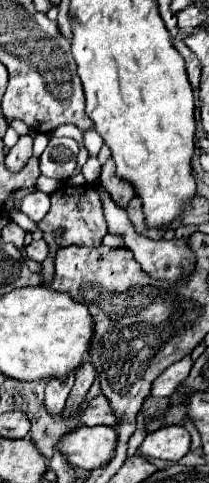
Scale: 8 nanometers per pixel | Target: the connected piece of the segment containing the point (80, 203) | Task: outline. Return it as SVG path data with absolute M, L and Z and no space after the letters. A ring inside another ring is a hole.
M65 185L53 191L51 195L51 211L47 213L47 219L39 221L37 227L43 231L43 241L49 245L49 255L41 263L41 283L49 285L55 275L55 251L59 247L69 247L69 245L87 245L87 247L97 247L101 245L101 239L107 235L107 221L103 215L103 203L99 197L99 189L95 185ZM63 227L65 233L63 237L53 237L53 231Z

